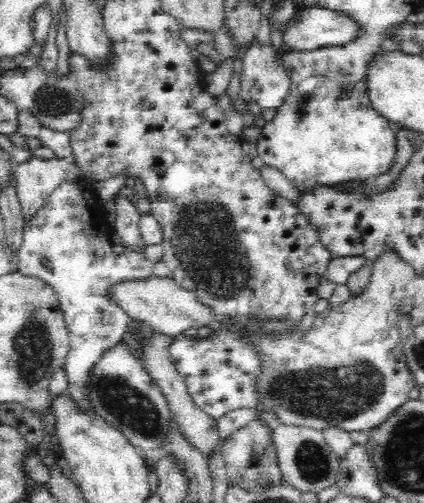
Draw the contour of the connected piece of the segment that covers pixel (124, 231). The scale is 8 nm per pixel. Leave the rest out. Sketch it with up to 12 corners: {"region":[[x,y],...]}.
{"region":[[114,195],[113,231],[122,245],[145,248],[141,217],[130,200]]}

